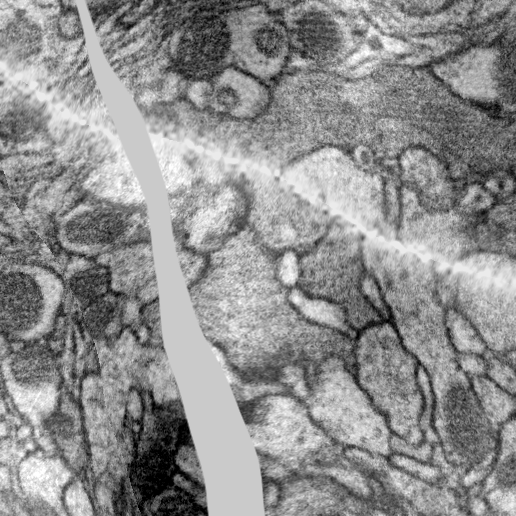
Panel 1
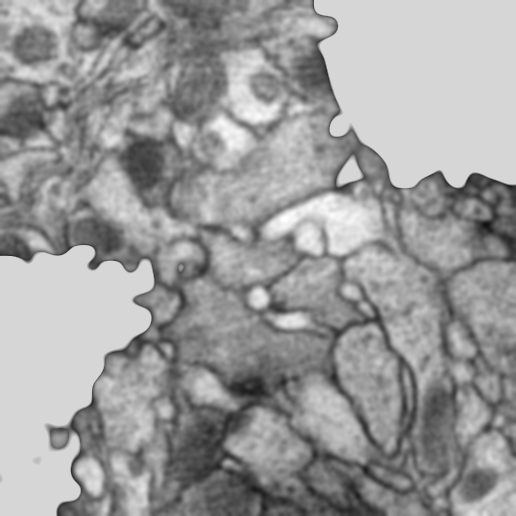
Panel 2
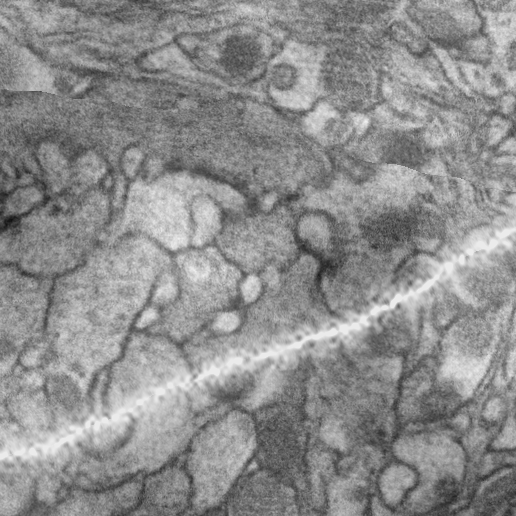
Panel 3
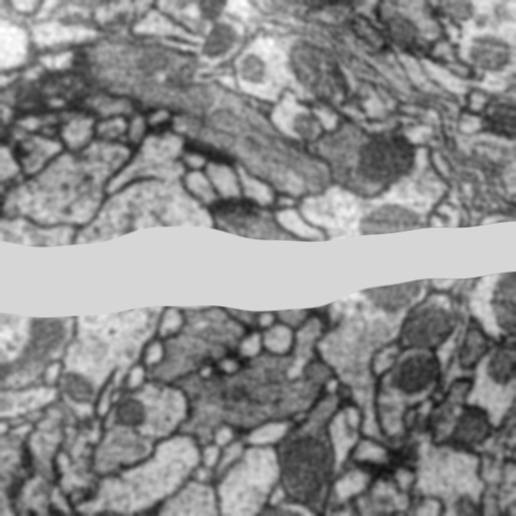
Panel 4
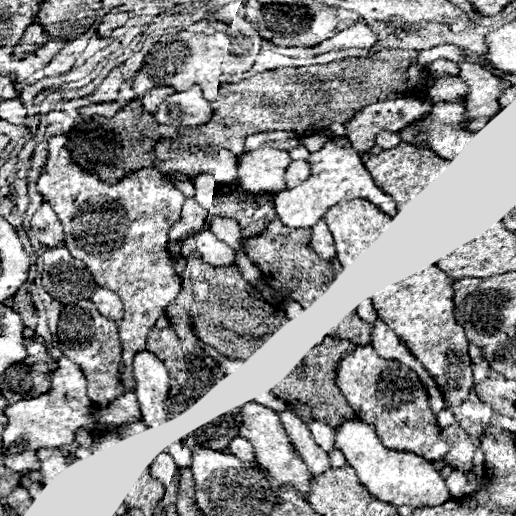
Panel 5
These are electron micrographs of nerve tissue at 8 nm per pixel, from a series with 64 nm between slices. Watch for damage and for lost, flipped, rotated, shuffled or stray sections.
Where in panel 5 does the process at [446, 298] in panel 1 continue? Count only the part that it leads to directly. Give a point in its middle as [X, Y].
[473, 248]

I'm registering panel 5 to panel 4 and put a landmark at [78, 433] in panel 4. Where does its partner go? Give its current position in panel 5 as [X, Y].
[461, 439]

